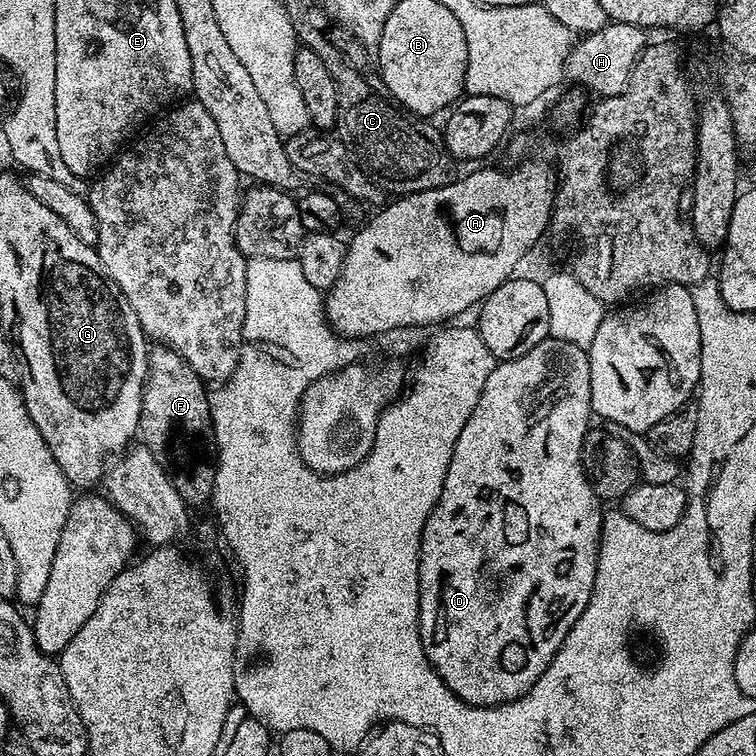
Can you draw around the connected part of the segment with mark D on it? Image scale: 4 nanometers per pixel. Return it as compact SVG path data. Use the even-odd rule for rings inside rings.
M549 338L538 342L534 350L526 350L522 358L501 360L495 367L493 372L489 371L486 375L486 386L482 386L482 394L478 394L478 406L474 406L470 422L466 422L466 426L462 426L462 434L458 434L450 466L446 470L442 494L434 510L428 515L428 521L424 523L420 535L418 562L420 597L416 621L420 627L420 644L430 666L445 686L458 698L462 698L462 702L479 708L489 708L520 699L534 686L534 682L544 673L546 666L550 666L566 634L570 634L578 614L582 614L582 610L586 610L586 602L590 602L590 594L594 590L596 559L600 553L600 525L605 518L605 513L600 512L602 501L589 484L582 463L584 438L590 431L588 419L593 419L594 416L590 398L590 362L587 351L570 342Z

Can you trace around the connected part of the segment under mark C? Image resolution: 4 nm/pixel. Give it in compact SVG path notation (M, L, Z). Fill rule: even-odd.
M321 31L320 36L308 36L303 37L303 47L314 50L314 54L318 54L318 58L322 58L322 62L326 62L326 70L330 70L330 78L334 78L334 86L338 86L338 118L336 119L336 126L334 129L335 135L339 136L344 145L348 147L348 151L352 153L352 159L363 168L364 173L371 176L372 180L376 183L377 188L383 190L385 193L393 192L393 197L399 198L402 196L409 196L415 192L421 192L422 190L434 190L435 188L441 188L447 184L453 184L458 179L458 161L450 153L444 149L444 133L439 127L436 128L432 125L431 119L423 116L416 116L413 112L405 111L397 104L393 96L389 96L387 88L381 86L382 81L375 71L368 72L367 64L370 62L370 56L366 53L362 53L360 48L357 47L353 40L350 40L344 32L340 31Z

